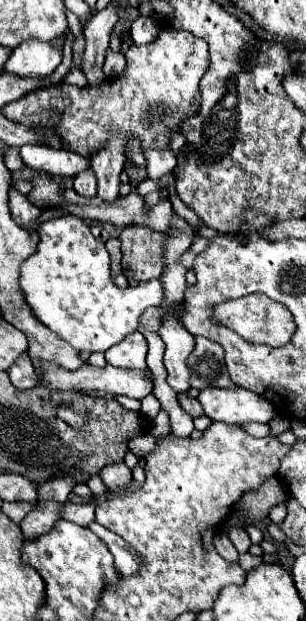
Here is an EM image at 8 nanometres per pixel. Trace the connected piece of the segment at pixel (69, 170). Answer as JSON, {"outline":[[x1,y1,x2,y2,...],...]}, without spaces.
{"outline":[[22,145,18,147,18,153,26,165,38,171,56,175,56,177,72,177,90,167,84,157,66,149,54,151,54,149,38,147,38,145]]}

